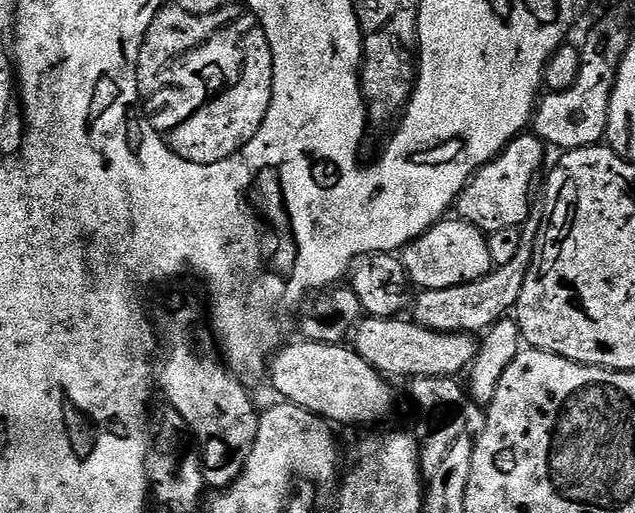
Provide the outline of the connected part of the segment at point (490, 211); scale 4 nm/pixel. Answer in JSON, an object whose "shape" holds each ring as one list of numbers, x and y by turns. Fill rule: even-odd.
{"shape":[[527,130,508,142,498,156,493,157,474,176,460,194,457,201,458,219,477,226,485,234,506,230,508,226,519,228,533,215,531,187,544,171,543,151,545,145,534,131]]}

